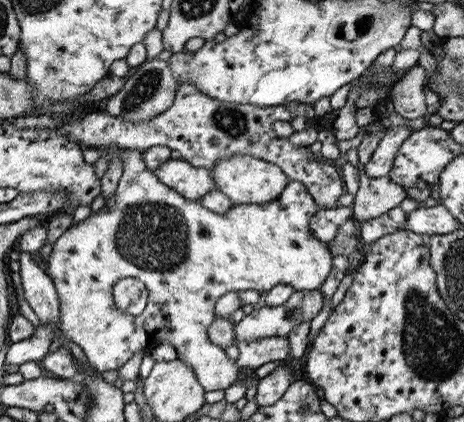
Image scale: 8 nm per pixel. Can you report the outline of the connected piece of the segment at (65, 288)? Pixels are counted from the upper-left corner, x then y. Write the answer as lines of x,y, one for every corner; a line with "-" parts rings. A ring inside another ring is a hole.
103,147
106,150
110,158
119,156
123,161
123,173
118,181
117,189
113,193
113,197
110,197
104,207
97,212
91,212
91,214
83,221
73,223
62,235
55,240
52,245
52,253
49,257
47,265
45,265
46,271
53,280
56,287
56,292
59,298
59,311
58,327
60,327
60,333
64,337
70,337
73,343
81,346
81,349
88,357
90,365
95,368
96,371
111,371
111,369
118,370
124,363
127,363
133,354
139,350
144,350
145,353
149,353
151,348
157,345
171,344
175,346
177,352
177,358
184,361
189,367
195,370
199,383
204,387
204,391
215,391
216,389
226,390
233,382
237,380
245,381
250,385
257,385
259,377
255,374
253,379
244,378
239,374
239,368
227,354
225,350
214,343
209,341
207,337
207,328
212,324
212,321
216,318
214,309
217,300
225,295
227,292
242,292
247,289
255,289
261,293
266,293
270,289
277,285
290,285
294,291
305,292
313,291
314,289
321,289
323,283
328,278
329,272
332,270
332,257
330,250
330,242
322,242
314,236
314,233
310,230
309,224
312,221
312,217
321,209
313,199
313,196
309,193
309,190
305,187
304,183
289,181
285,186
285,189
278,195
277,199
264,204
233,204
225,213
215,213
206,207
201,205
201,202
196,202
192,199
187,199
185,196
179,195
174,189
167,187
150,169
147,169
142,156
142,152
138,149
127,149
126,147
-
125,278
137,278
140,279
146,285
146,302
144,308
139,315
129,315
123,312
114,305
114,297
112,294
113,286
120,280

